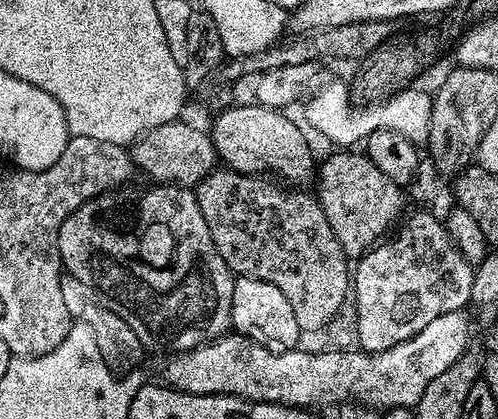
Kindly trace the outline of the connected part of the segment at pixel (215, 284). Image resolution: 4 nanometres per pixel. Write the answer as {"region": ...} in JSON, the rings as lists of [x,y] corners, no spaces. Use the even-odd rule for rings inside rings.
{"region":[[[146,185],[143,191],[126,191],[130,189],[115,189],[90,199],[80,209],[76,209],[66,218],[64,225],[58,230],[58,252],[62,258],[65,274],[76,277],[83,287],[91,288],[97,295],[103,307],[111,315],[120,317],[136,333],[136,337],[142,342],[143,348],[150,351],[166,351],[165,353],[185,353],[194,347],[204,347],[213,343],[215,339],[221,339],[231,330],[230,310],[232,309],[232,289],[234,288],[235,274],[229,265],[220,257],[212,237],[208,233],[208,225],[200,213],[197,194],[189,187],[177,185]]]}

